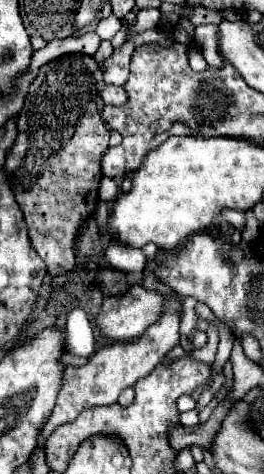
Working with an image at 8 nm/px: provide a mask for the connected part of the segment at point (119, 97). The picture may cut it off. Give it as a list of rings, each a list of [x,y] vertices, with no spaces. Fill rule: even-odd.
[[[106,85],[102,89],[102,101],[110,103],[110,105],[122,105],[122,103],[126,103],[126,91],[124,91],[124,87]]]

